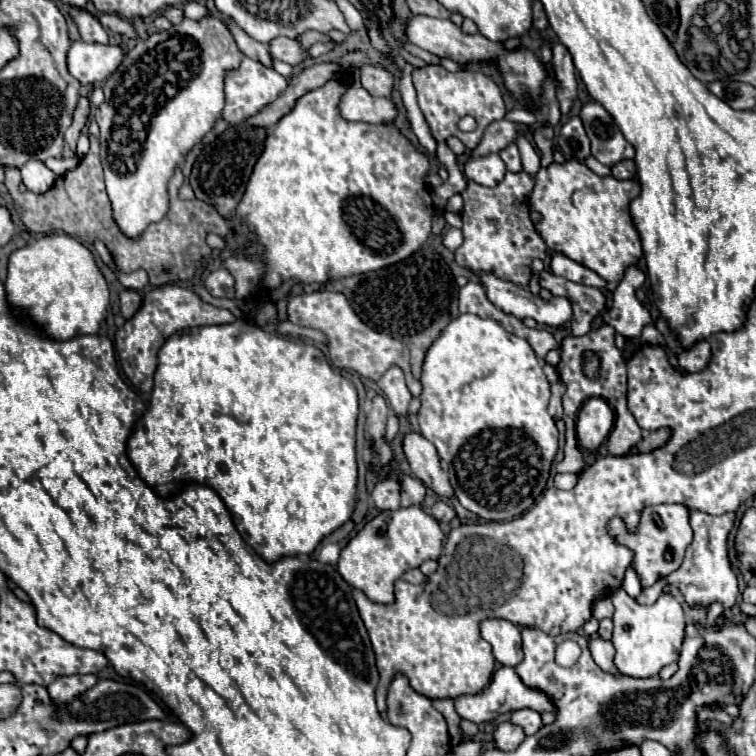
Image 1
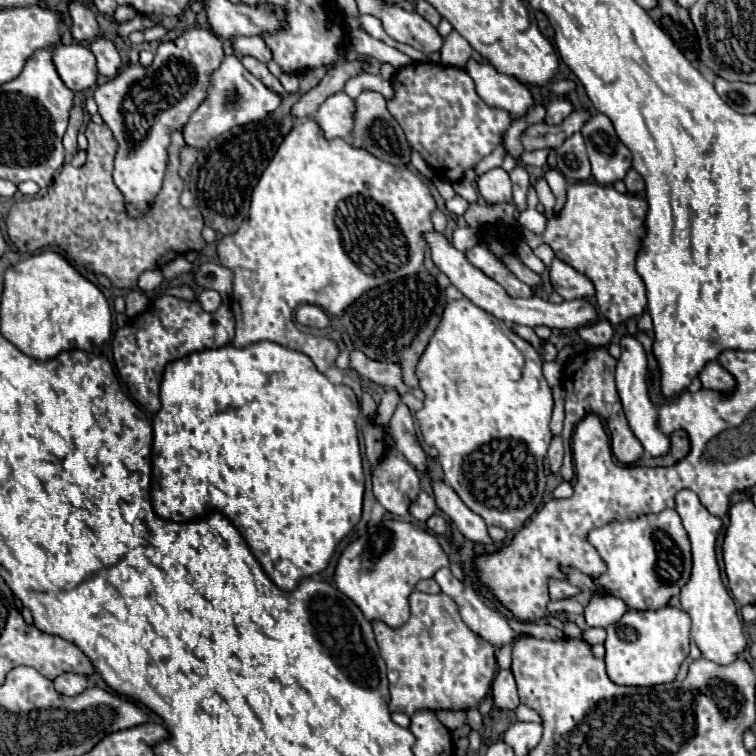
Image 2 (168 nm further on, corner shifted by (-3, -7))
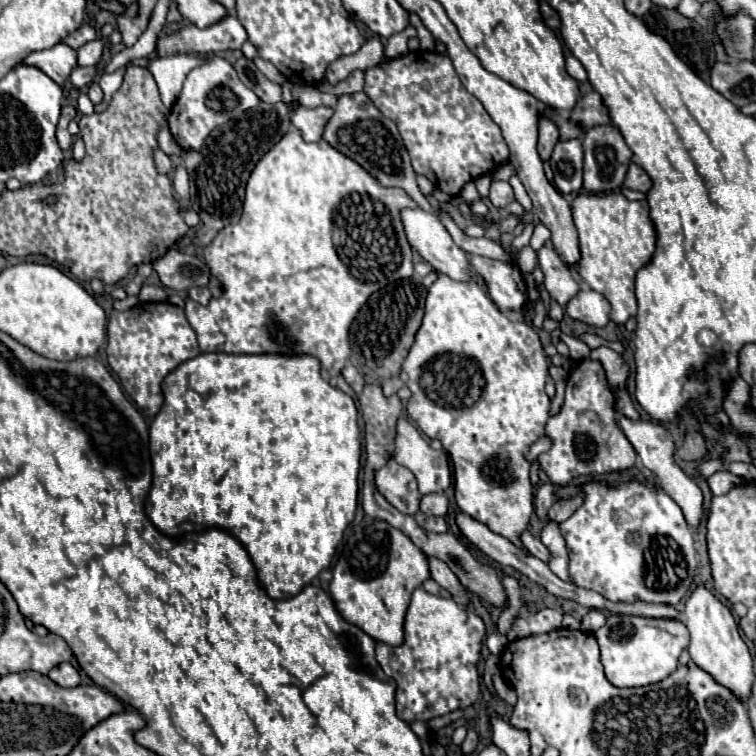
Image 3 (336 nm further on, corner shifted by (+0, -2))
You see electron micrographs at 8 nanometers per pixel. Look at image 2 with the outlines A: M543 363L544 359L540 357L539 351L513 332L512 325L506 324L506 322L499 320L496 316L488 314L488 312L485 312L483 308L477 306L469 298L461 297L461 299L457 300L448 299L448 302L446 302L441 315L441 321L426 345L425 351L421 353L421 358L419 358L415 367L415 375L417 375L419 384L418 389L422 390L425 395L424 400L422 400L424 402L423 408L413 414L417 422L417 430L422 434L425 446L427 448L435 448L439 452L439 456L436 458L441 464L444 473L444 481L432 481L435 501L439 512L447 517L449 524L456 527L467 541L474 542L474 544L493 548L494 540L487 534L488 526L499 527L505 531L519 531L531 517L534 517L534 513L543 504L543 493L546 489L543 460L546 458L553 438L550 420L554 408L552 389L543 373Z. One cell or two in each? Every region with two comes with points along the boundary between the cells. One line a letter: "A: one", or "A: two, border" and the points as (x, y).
A: two, border (444, 481), (465, 504), (488, 525)

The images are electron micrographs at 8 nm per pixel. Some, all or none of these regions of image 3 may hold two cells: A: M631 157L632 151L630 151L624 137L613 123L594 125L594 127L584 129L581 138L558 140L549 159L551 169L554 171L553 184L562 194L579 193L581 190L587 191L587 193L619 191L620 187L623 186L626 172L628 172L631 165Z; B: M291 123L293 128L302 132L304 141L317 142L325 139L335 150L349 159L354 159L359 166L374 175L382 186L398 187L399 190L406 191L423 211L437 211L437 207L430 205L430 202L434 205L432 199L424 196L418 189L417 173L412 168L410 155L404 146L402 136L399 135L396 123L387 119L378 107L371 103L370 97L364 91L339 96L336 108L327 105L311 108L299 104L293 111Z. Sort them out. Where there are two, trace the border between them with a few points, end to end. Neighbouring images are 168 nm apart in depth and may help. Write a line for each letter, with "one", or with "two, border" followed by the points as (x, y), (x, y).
A: two, border (581, 138), (582, 164), (583, 189)
B: two, border (335, 108), (322, 131), (323, 137)

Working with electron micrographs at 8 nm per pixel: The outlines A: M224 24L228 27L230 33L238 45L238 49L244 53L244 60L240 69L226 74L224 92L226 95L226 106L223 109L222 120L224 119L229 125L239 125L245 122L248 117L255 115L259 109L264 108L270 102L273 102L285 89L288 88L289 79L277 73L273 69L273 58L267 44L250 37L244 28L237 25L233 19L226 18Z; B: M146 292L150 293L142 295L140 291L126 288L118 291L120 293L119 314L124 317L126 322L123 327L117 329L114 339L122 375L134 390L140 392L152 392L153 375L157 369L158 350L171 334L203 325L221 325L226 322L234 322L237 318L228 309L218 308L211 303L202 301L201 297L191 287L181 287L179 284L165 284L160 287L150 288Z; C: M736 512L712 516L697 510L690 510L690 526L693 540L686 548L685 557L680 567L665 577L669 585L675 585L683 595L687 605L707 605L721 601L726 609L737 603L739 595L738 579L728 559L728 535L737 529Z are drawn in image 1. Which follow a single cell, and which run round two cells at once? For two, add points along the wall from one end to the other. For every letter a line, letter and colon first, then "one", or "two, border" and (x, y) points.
A: two, border (245, 56), (259, 60), (265, 66), (270, 67)
B: two, border (143, 295), (138, 308), (126, 320)
C: one

